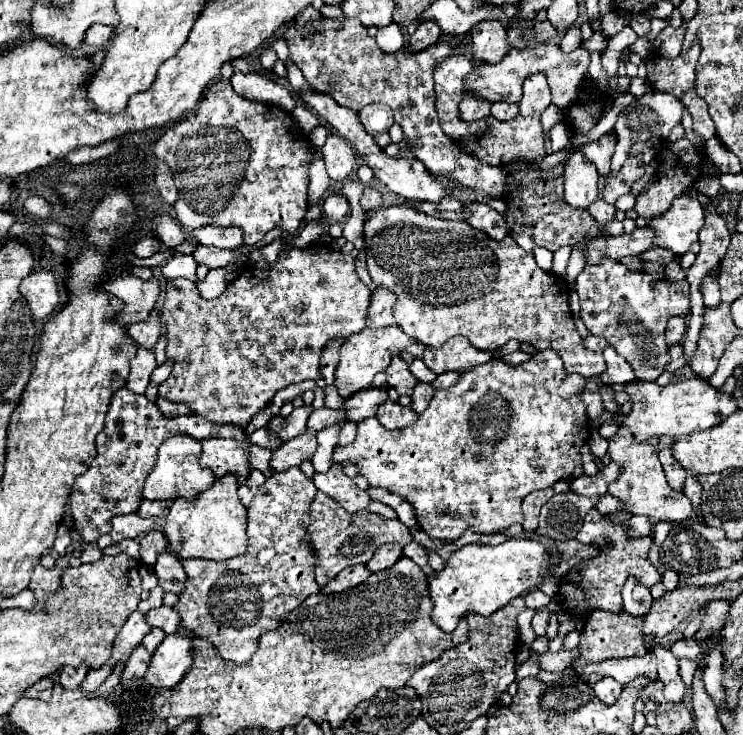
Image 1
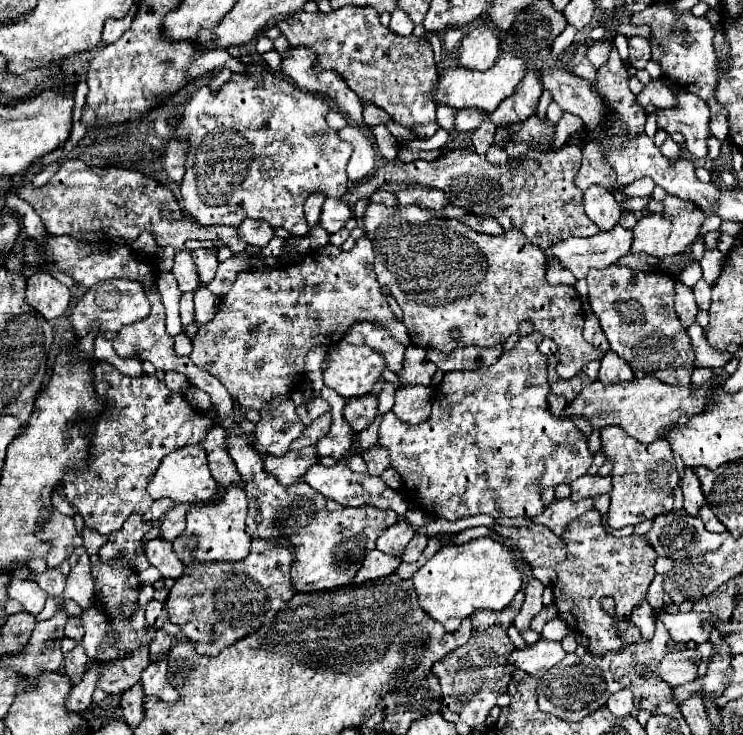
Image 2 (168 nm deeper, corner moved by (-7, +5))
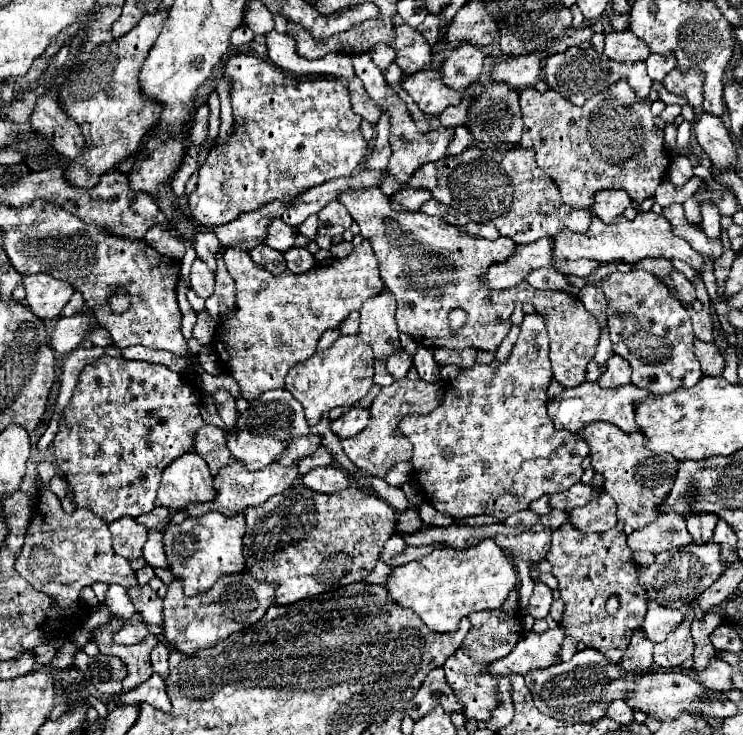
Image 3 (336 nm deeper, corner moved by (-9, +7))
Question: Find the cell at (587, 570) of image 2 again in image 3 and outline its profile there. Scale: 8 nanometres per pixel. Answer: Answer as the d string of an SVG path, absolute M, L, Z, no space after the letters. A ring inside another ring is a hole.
M567 522L553 532L547 560L553 566L553 576L559 582L561 600L565 602L561 626L567 636L599 650L609 662L617 664L627 650L631 632L643 624L647 608L647 590L639 584L639 564L633 560L625 534L617 532L617 528L599 534L583 534ZM609 596L619 596L621 602L615 616L605 612L605 600Z

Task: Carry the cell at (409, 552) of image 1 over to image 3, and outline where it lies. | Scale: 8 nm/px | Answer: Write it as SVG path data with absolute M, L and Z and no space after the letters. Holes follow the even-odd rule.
M393 534L393 536L385 542L385 548L383 548L383 552L381 552L381 560L383 560L383 562L389 562L393 556L397 556L397 554L405 552L407 548L409 548L409 546L405 544L403 536Z

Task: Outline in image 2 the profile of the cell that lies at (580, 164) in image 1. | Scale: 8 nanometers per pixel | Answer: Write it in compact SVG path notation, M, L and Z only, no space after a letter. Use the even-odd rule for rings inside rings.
M591 186L585 194L583 194L583 202L585 202L585 212L587 216L603 230L611 230L617 226L619 216L621 216L621 206L617 204L617 200L613 198L613 194L601 186Z

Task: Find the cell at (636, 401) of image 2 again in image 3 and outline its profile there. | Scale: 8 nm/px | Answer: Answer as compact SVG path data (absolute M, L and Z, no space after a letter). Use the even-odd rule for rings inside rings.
M585 382L581 386L567 388L559 396L549 400L547 410L549 410L549 416L557 430L563 428L569 432L577 432L577 430L589 426L591 422L603 420L603 422L611 422L611 424L619 426L623 432L639 432L641 428L635 422L635 400L641 400L649 394L651 394L649 390L643 390L635 384L625 384L625 386L617 386L617 388L601 388L597 382L593 382L593 384Z

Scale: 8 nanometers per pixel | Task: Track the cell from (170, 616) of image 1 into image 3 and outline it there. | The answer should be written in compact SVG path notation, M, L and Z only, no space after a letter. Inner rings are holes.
M137 586L129 590L129 596L135 604L135 610L141 612L147 624L161 626L163 624L163 600L149 586Z

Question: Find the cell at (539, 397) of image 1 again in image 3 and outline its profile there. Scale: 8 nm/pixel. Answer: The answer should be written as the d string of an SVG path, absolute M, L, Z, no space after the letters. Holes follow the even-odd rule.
M527 314L523 324L521 324L521 334L517 338L517 344L513 346L511 350L511 356L505 360L505 362L491 362L491 364L475 364L473 368L465 368L459 372L457 378L449 380L445 384L445 394L443 394L443 400L441 404L425 414L425 416L405 416L401 422L399 422L399 432L409 438L409 442L413 444L413 456L411 456L411 464L413 464L413 478L415 482L419 484L419 488L423 490L425 498L431 502L431 506L435 506L439 512L443 514L449 514L453 518L467 518L467 516L477 516L477 514L489 514L489 516L495 516L499 520L507 518L509 514L513 512L519 512L519 510L527 510L531 502L539 500L543 494L557 494L557 492L563 492L567 488L571 488L573 484L577 484L581 480L581 474L583 474L583 458L589 456L589 444L585 440L581 440L579 434L573 434L573 432L567 432L567 430L555 430L551 420L549 420L549 414L547 414L547 386L549 386L553 379L553 373L551 368L551 362L549 359L549 336L547 336L547 328L545 328L545 320L539 316L539 314Z

